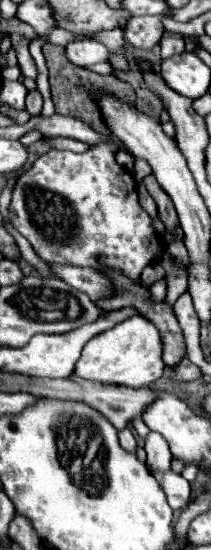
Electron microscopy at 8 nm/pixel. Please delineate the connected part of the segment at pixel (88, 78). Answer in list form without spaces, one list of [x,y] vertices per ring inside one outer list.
[[[44,44],[42,46],[42,52],[44,52],[44,58],[46,58],[46,66],[48,66],[48,80],[50,80],[50,92],[52,92],[52,102],[54,102],[56,114],[78,118],[78,120],[86,122],[98,134],[108,136],[110,130],[102,122],[102,114],[100,114],[96,102],[92,100],[90,90],[92,88],[104,88],[104,90],[108,90],[108,92],[112,92],[116,96],[122,96],[122,100],[134,102],[136,96],[134,96],[134,90],[130,88],[130,84],[126,84],[126,82],[122,82],[122,80],[118,80],[114,76],[102,76],[102,74],[96,74],[92,70],[86,70],[86,68],[80,68],[80,66],[70,64],[70,60],[64,54],[64,46]]]

